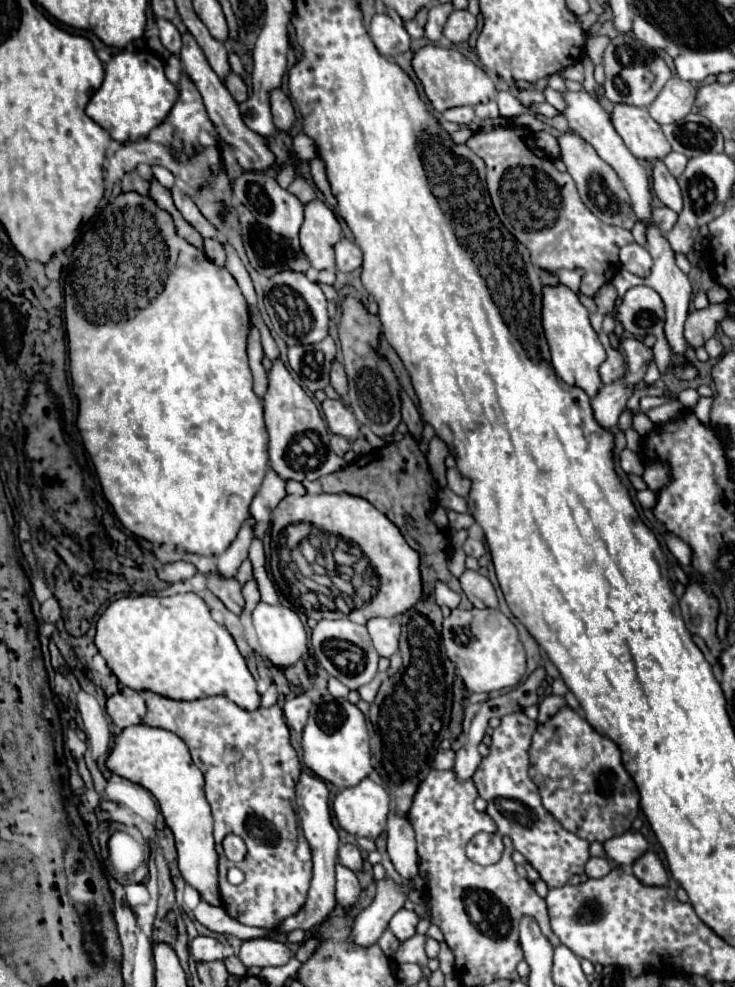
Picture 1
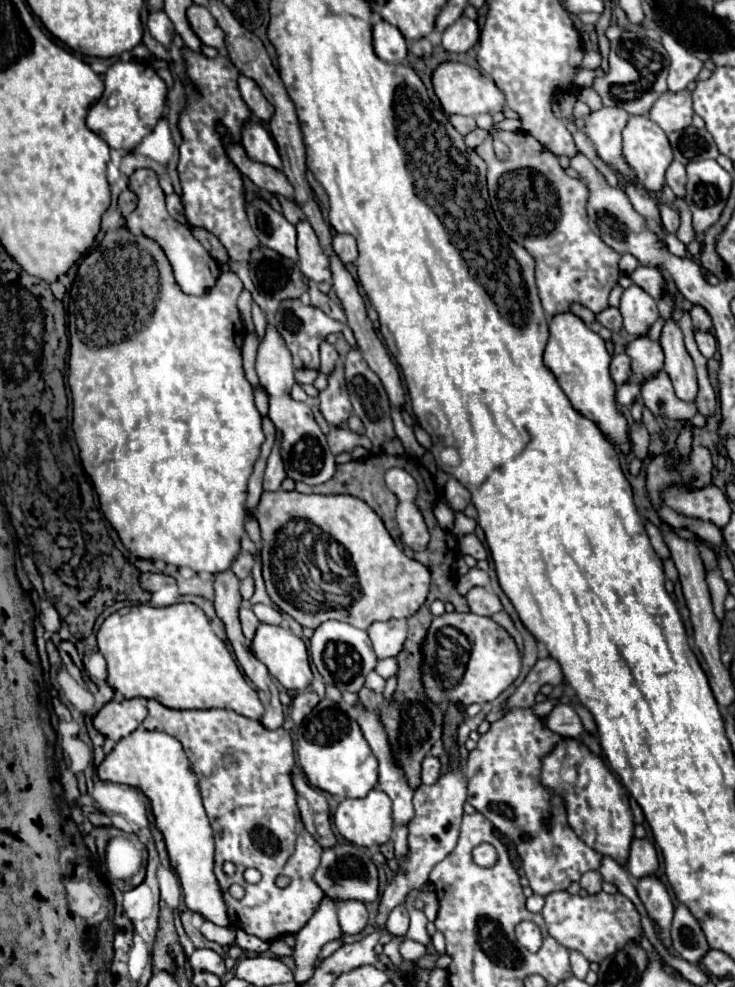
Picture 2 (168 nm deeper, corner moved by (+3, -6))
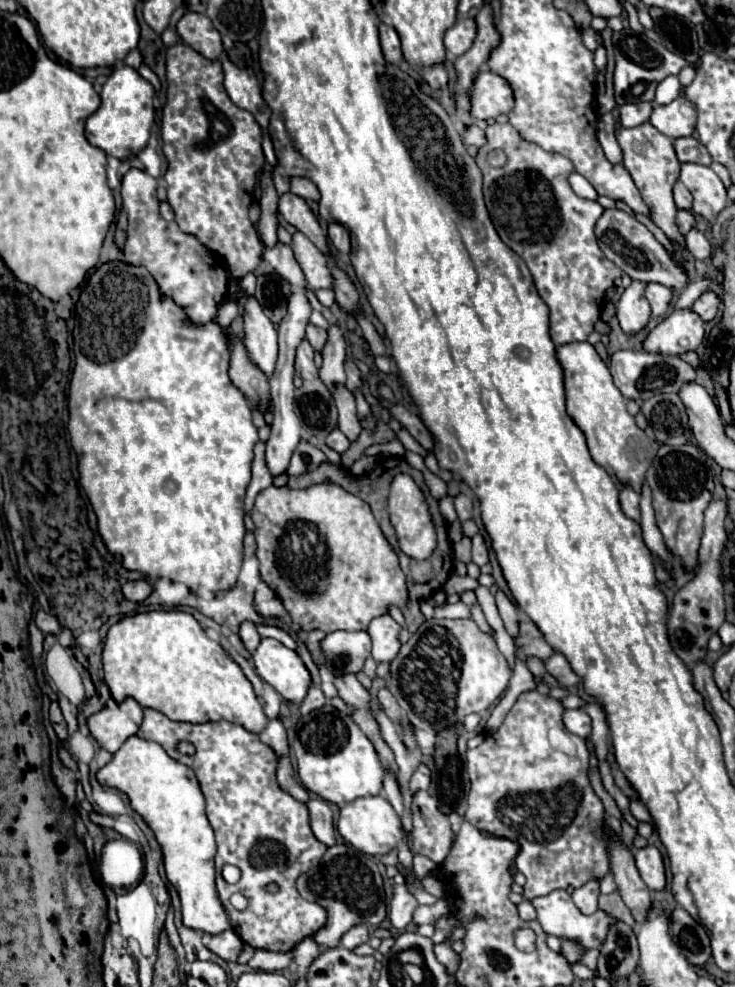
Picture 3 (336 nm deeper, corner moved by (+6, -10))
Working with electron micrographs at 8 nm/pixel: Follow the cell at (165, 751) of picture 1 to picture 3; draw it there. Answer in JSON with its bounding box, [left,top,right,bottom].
[97,736,229,934]

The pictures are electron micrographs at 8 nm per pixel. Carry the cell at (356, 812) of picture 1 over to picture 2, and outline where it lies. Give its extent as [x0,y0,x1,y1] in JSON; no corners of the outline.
[334,788,392,846]

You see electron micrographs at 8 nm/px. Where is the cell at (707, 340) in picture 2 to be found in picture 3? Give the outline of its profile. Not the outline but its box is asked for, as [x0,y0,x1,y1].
[643,310,703,356]

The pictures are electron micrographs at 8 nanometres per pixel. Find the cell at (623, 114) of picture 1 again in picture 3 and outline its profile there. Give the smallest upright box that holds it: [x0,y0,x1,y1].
[615,122,683,244]

